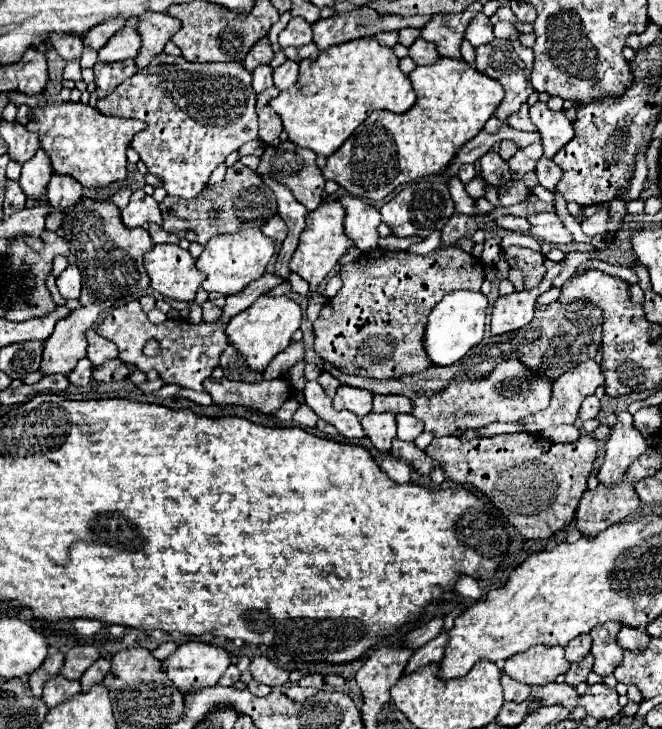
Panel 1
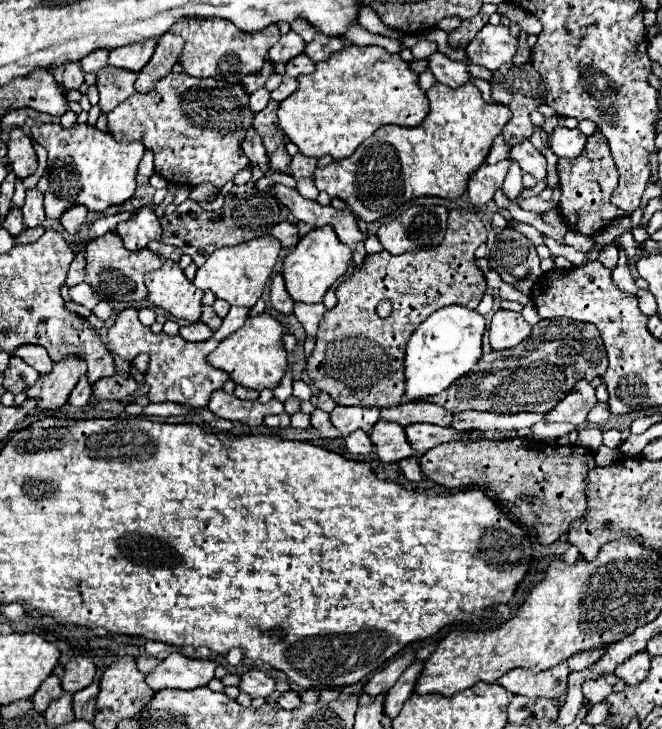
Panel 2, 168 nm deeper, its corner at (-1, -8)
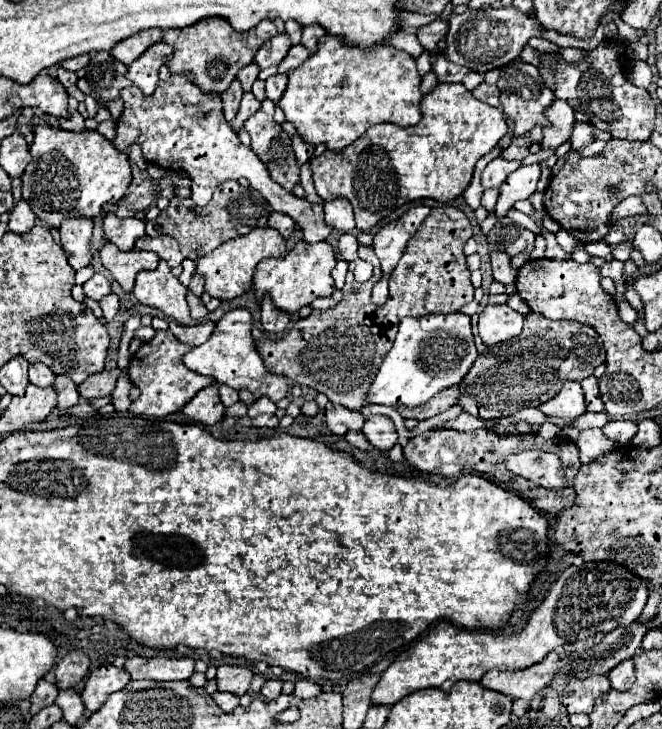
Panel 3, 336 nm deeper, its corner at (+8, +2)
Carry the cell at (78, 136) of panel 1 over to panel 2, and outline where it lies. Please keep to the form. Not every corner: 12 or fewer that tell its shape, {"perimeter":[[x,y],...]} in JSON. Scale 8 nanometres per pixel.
{"perimeter":[[77,122],[33,126],[49,152],[45,212],[135,194],[141,140]]}

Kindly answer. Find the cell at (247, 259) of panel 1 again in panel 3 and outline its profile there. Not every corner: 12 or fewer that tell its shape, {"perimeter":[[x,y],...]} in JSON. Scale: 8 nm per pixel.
{"perimeter":[[258,228],[196,260],[206,292],[234,300],[264,258],[286,256],[274,228]]}

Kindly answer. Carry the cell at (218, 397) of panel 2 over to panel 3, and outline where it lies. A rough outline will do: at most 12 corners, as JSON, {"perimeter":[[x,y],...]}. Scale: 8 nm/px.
{"perimeter":[[216,386],[200,390],[184,408],[188,420],[212,426],[224,418]]}

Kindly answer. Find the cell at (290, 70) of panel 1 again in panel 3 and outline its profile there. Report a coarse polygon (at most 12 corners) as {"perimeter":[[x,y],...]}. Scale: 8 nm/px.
{"perimeter":[[286,74],[266,80],[266,96],[278,102],[286,90]]}

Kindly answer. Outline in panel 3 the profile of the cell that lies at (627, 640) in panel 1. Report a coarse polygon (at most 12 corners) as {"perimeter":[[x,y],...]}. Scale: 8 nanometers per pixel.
{"perimeter":[[624,660],[608,674],[610,686],[618,692],[634,684],[634,664]]}

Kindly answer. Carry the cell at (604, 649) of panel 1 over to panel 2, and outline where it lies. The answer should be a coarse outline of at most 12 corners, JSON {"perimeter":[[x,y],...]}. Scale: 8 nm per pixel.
{"perimeter":[[615,674],[599,676],[583,684],[591,704],[605,700],[611,692],[625,688]]}

